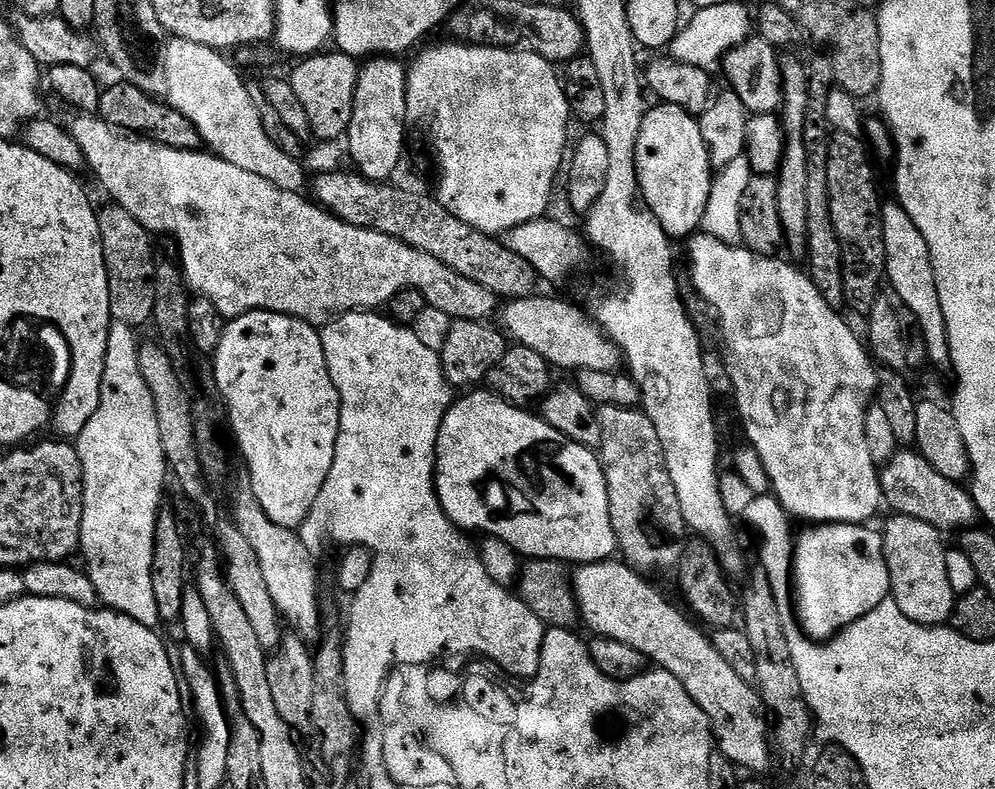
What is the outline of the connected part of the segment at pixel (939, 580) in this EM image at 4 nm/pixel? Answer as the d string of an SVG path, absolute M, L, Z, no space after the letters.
M899 514L891 518L893 520L882 528L884 557L892 583L891 599L898 602L898 610L902 610L906 618L923 628L947 625L956 609L958 596L950 586L950 577L946 572L949 549L944 546L945 537L934 526L918 522L918 518Z

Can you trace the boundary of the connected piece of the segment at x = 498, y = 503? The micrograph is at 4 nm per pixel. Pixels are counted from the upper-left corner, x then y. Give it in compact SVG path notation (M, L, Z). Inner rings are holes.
M472 390L453 403L452 408L442 418L442 426L438 430L436 443L436 493L440 499L442 510L450 518L450 522L465 533L484 532L485 537L493 536L506 542L521 557L528 560L558 560L568 566L582 564L598 564L601 560L611 560L617 555L618 545L614 526L610 522L610 502L606 490L606 478L600 465L599 455L593 449L582 446L578 442L566 439L554 426L550 426L539 415L531 416L531 411L517 408L491 391Z

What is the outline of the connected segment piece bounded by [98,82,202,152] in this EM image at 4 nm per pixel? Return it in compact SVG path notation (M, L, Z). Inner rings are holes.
M115 82L103 89L100 93L99 119L107 124L113 124L129 134L145 138L158 137L159 143L169 144L174 150L194 152L201 147L202 141L194 122L186 118L181 112L169 106L163 99L148 96L138 86ZM160 135L160 136L159 136Z

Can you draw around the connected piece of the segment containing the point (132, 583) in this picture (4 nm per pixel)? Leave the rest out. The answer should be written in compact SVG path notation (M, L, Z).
M113 323L110 330L110 338L106 346L106 358L104 359L104 373L102 374L102 394L100 395L100 405L90 418L90 422L75 437L74 447L80 455L82 462L82 474L84 475L84 509L82 510L82 534L80 535L80 552L88 565L86 571L90 582L94 582L99 603L107 606L111 611L120 612L123 616L134 618L134 622L142 622L142 626L156 628L161 623L158 614L158 603L154 600L153 583L151 582L151 566L154 563L155 552L155 524L162 509L160 495L164 492L164 476L169 475L168 463L164 461L164 451L162 450L162 438L158 434L158 414L154 410L154 398L150 394L150 386L146 386L146 378L142 378L140 373L140 344L136 340L137 329L130 325Z

